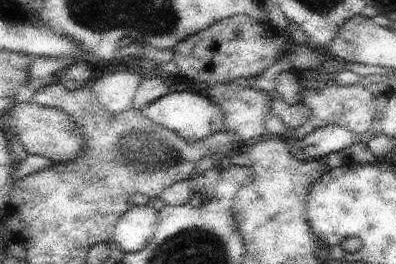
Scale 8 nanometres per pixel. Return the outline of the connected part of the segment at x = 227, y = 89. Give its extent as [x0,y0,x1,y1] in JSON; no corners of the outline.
[208,82,272,141]

